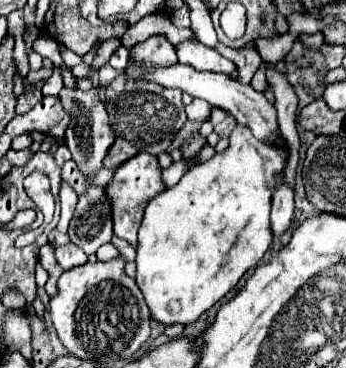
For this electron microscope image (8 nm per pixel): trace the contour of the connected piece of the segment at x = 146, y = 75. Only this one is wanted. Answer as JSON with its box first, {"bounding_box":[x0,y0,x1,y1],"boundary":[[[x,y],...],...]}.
{"bounding_box":[124,61,278,139],"boundary":[[[136,61],[128,63],[128,67],[124,69],[124,75],[130,79],[148,79],[162,87],[180,87],[184,93],[190,93],[192,97],[200,97],[200,99],[208,101],[212,107],[224,109],[230,115],[234,115],[238,123],[252,129],[254,137],[274,139],[274,133],[278,129],[274,105],[268,103],[266,97],[262,93],[258,93],[252,85],[242,85],[238,79],[234,79],[230,75],[214,73],[214,71],[198,71],[192,65],[184,65],[184,63],[174,63],[174,65],[166,65],[166,67],[150,67],[146,63],[136,63]]]}

